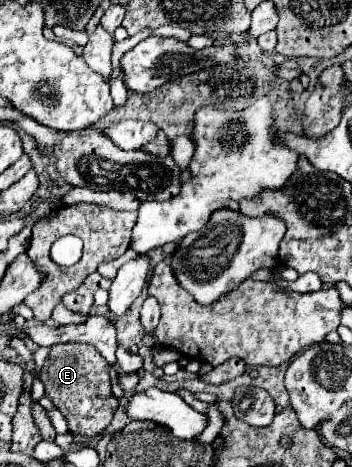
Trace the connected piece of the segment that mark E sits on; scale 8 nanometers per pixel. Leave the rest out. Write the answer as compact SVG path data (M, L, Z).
M68 342L63 345L51 345L49 357L45 359L39 379L45 385L45 395L51 403L65 415L69 431L81 437L97 437L113 419L119 401L111 393L109 383L111 365L103 355L86 343Z

